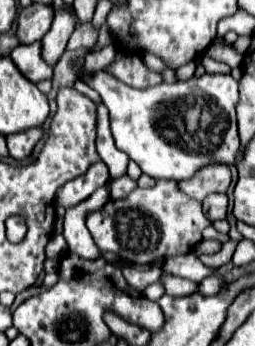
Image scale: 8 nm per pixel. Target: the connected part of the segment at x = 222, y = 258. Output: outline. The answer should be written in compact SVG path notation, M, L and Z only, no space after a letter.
M226 241L224 245L222 245L222 249L218 251L218 253L214 253L214 255L200 255L200 261L206 265L206 267L214 267L214 269L218 269L218 267L222 267L222 265L226 265L230 259L232 259L232 255L234 255L234 249L236 249L236 243L238 241Z

